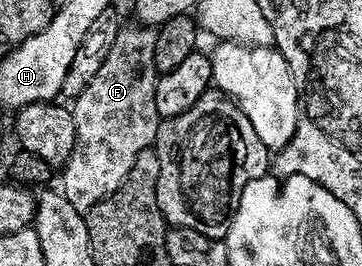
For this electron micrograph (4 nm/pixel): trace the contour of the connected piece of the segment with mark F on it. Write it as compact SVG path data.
M142 23L134 24L124 24L120 28L109 55L105 55L105 63L101 63L101 71L97 71L97 75L93 75L93 79L78 90L79 98L76 99L75 105L73 104L75 142L66 165L61 169L61 192L63 197L69 199L69 203L73 203L73 207L80 211L89 210L101 203L101 199L113 195L113 191L117 191L117 187L121 187L121 183L129 175L137 155L141 155L141 151L152 148L155 144L161 120L157 111L157 74L153 63L156 30Z

